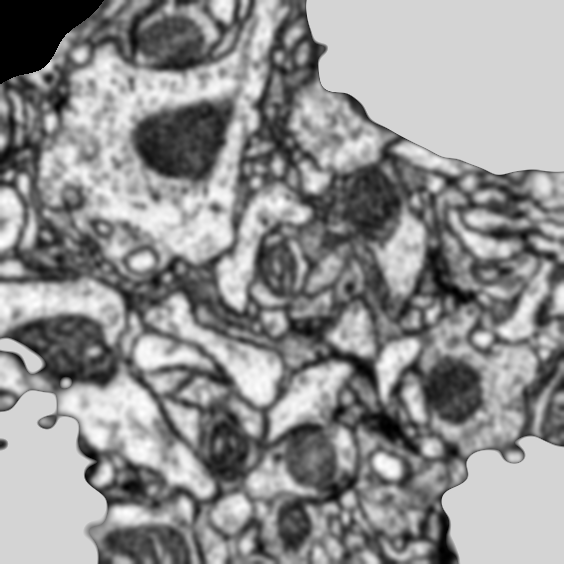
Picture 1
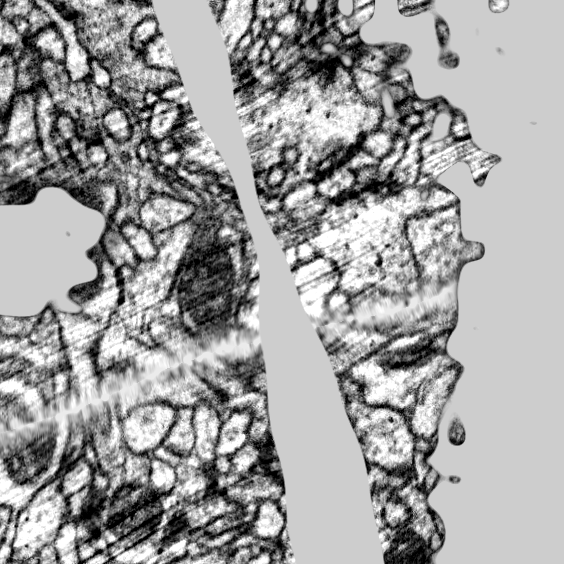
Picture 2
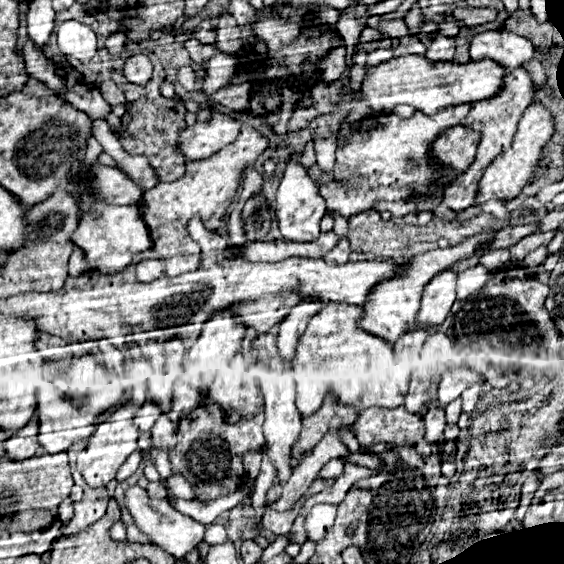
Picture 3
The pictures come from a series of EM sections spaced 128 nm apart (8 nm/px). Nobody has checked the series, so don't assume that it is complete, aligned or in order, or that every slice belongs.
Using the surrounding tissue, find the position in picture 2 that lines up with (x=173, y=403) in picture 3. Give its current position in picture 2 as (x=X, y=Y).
(x=115, y=463)

